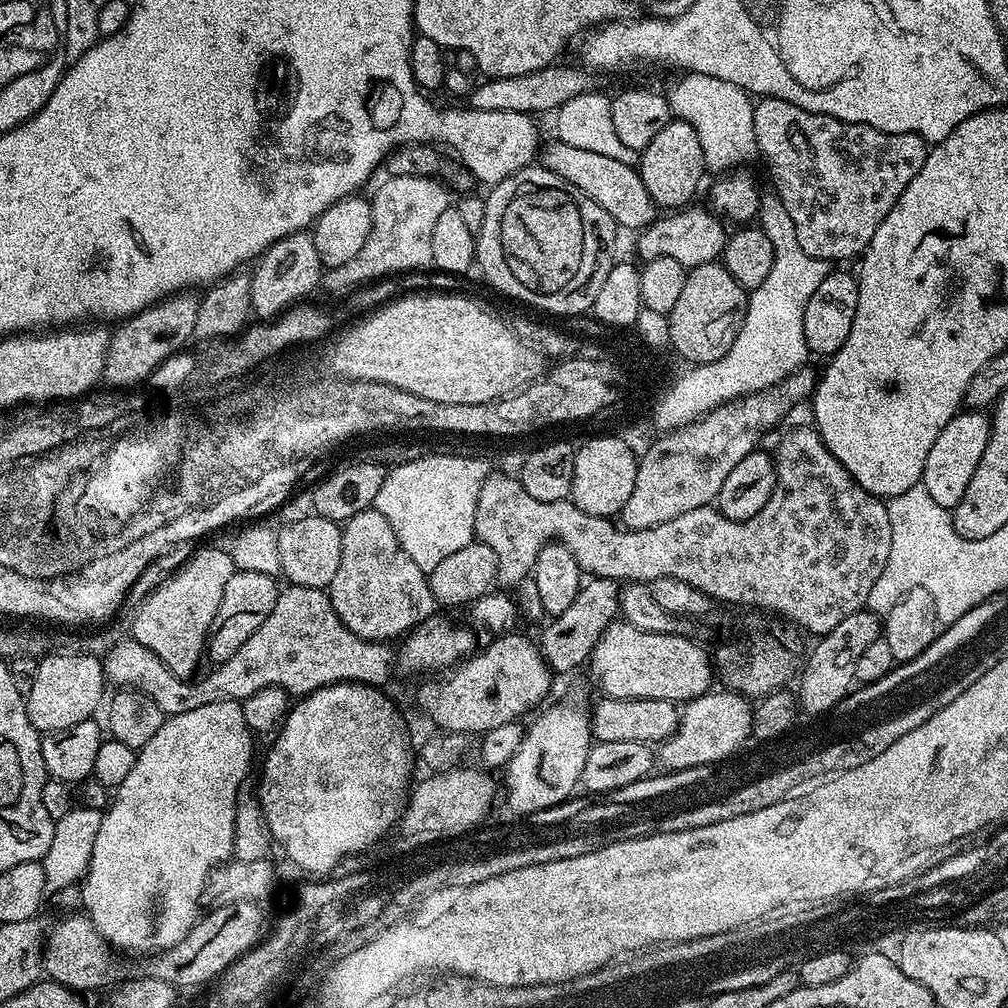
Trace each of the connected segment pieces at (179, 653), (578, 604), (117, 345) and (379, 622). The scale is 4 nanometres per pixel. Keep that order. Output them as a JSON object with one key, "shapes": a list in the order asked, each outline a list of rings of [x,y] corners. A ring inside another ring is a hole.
{"shapes":[[[[197,547],[169,580],[162,581],[145,598],[132,620],[132,632],[130,628],[131,639],[158,654],[171,672],[185,678],[195,677],[200,659],[205,659],[214,614],[218,614],[218,606],[222,606],[226,582],[238,571],[231,551],[202,547]]],[[[601,576],[589,579],[581,587],[580,592],[570,602],[562,614],[551,617],[543,625],[544,633],[538,637],[538,645],[545,662],[553,673],[572,672],[589,663],[594,646],[602,638],[604,631],[621,615],[621,585],[615,580],[607,580]]],[[[192,292],[176,293],[165,300],[144,311],[137,312],[135,315],[123,321],[116,332],[109,337],[107,356],[104,359],[104,368],[102,372],[103,383],[116,390],[130,390],[132,386],[143,382],[145,383],[154,369],[156,369],[166,358],[178,351],[181,351],[189,342],[190,338],[196,333],[198,316],[199,297]]],[[[375,506],[343,521],[342,562],[326,591],[338,618],[363,640],[395,641],[438,612],[426,573],[402,550],[390,522]]]]}

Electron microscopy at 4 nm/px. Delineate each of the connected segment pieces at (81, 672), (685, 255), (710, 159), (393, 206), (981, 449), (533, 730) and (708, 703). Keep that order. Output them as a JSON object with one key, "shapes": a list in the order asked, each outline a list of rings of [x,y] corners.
{"shapes":[[[[49,654],[36,665],[34,682],[26,693],[24,705],[37,732],[41,734],[57,732],[66,730],[66,726],[78,726],[78,722],[93,719],[97,715],[95,712],[99,708],[101,711],[105,703],[104,688],[106,689],[106,677],[101,657]]],[[[688,206],[683,210],[661,215],[643,229],[636,240],[636,252],[641,256],[641,261],[674,258],[674,262],[682,262],[685,270],[719,261],[728,244],[729,229],[724,229],[725,221],[711,207],[696,207]]],[[[689,72],[681,77],[681,80],[672,89],[667,89],[668,105],[675,119],[685,120],[694,126],[694,130],[698,133],[698,140],[702,142],[705,165],[711,171],[713,168],[716,174],[728,174],[739,169],[736,167],[746,163],[751,156],[755,157],[757,150],[754,138],[753,97],[738,86],[734,86],[734,82],[726,82],[723,78],[710,78],[710,74]]],[[[388,176],[370,196],[372,225],[370,238],[362,250],[337,268],[328,268],[322,277],[323,291],[333,292],[343,298],[349,291],[386,276],[398,276],[401,272],[418,272],[433,267],[431,238],[437,219],[450,206],[449,189],[439,179],[431,176]]],[[[961,410],[954,419],[946,422],[946,430],[938,434],[926,458],[922,488],[928,491],[928,500],[938,502],[943,508],[955,509],[962,494],[966,494],[966,486],[970,486],[970,478],[974,478],[974,470],[978,470],[978,462],[982,462],[982,454],[986,454],[991,433],[989,417],[980,410]]],[[[568,696],[546,709],[532,725],[527,725],[518,754],[503,769],[504,784],[508,787],[502,792],[505,814],[527,818],[569,799],[580,784],[582,766],[586,766],[586,754],[590,754],[593,743],[587,703]]],[[[710,690],[698,698],[687,701],[680,714],[680,724],[676,733],[669,740],[665,740],[658,748],[658,760],[665,764],[668,772],[684,772],[687,768],[697,768],[703,764],[719,764],[729,758],[735,757],[736,752],[752,734],[753,705],[741,693],[735,690],[716,692]]]]}

